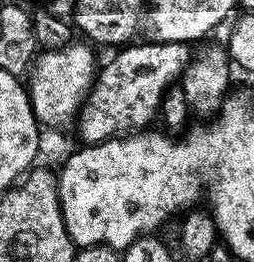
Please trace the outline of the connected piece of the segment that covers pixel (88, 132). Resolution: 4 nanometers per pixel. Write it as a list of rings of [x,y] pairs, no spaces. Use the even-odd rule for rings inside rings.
[[[159,41],[149,43],[150,45],[138,45],[131,43],[119,48],[118,53],[106,66],[97,70],[94,83],[86,95],[82,108],[78,110],[76,118],[76,130],[83,138],[81,139],[88,145],[99,145],[101,141],[111,141],[114,137],[129,135],[135,131],[142,131],[147,128],[150,120],[159,116],[159,109],[162,97],[170,86],[181,78],[186,71],[186,66],[190,64],[192,49],[186,43],[168,43]]]

